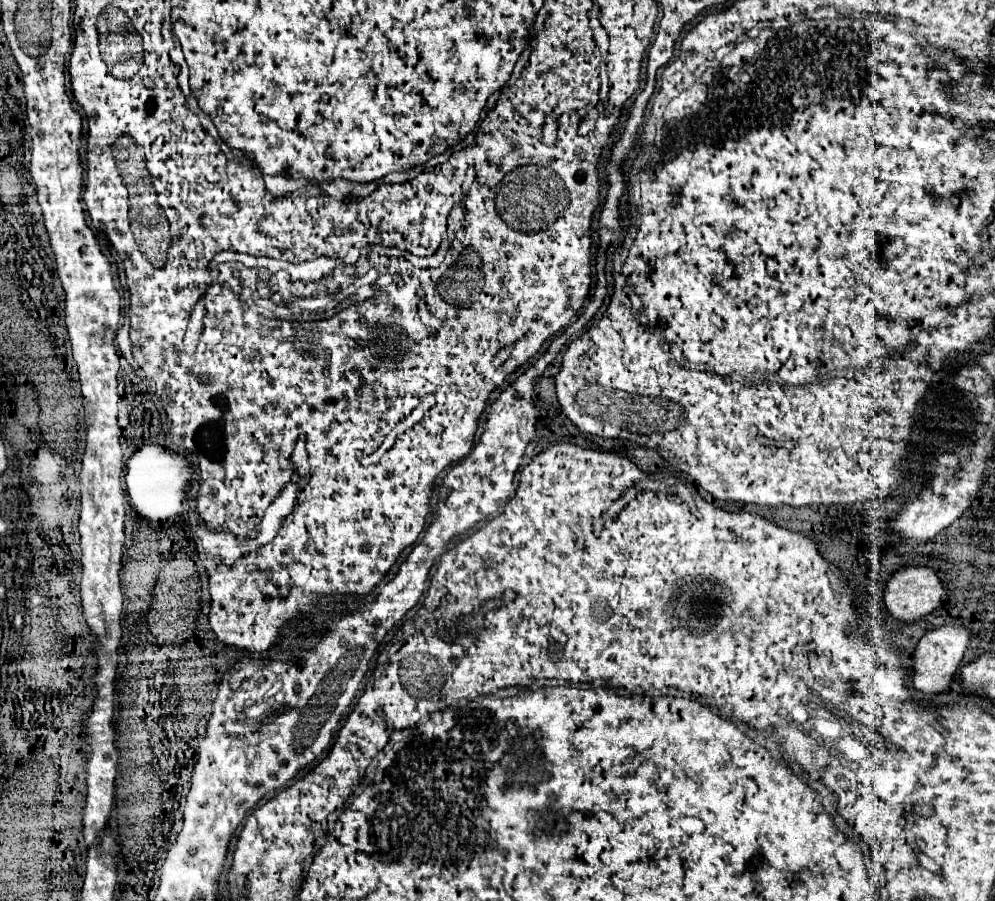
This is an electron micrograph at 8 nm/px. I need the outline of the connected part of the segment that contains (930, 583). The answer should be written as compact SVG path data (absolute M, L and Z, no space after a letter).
M904 566L888 580L884 602L894 618L910 624L938 608L942 592L942 582L932 568Z

